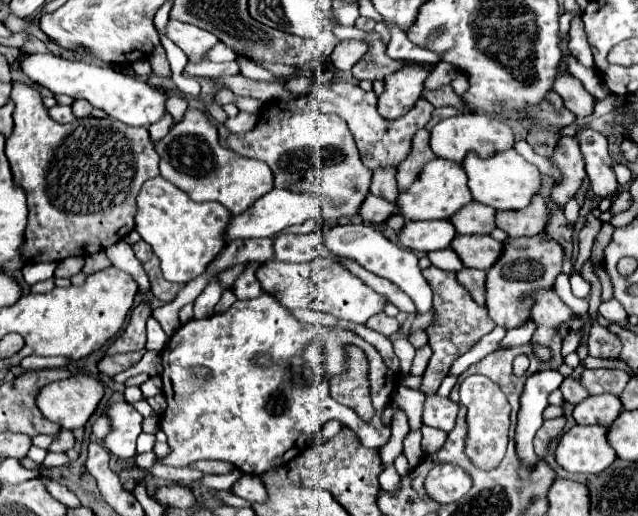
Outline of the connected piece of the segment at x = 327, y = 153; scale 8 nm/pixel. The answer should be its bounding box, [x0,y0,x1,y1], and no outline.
[227,97,373,219]

